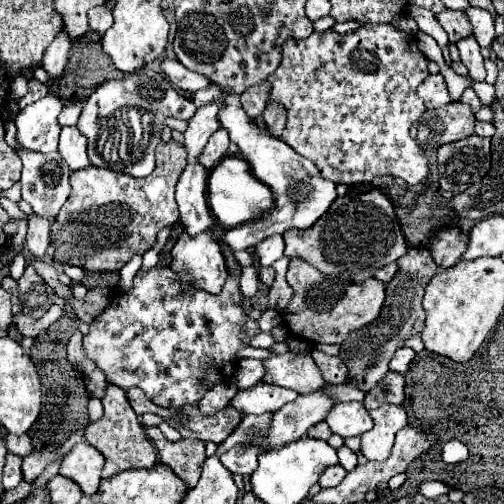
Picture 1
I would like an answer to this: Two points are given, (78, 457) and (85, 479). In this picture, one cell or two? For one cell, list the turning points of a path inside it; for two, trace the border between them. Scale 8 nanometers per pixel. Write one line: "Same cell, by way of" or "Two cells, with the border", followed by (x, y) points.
Same cell, by way of (80, 468)

